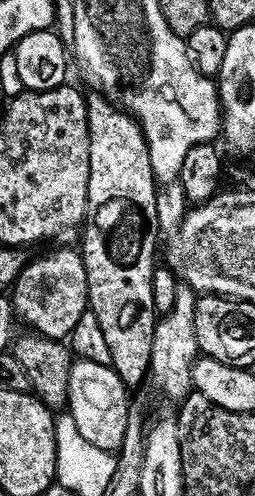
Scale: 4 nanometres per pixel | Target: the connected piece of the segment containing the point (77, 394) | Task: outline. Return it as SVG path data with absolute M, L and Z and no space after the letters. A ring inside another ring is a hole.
M73 359L70 366L66 412L72 417L74 426L78 426L78 434L82 434L82 438L86 438L86 442L98 446L98 450L106 450L113 454L120 451L130 403L128 395L130 395L129 389L122 382L122 378L118 378L118 374L112 369L111 364Z

